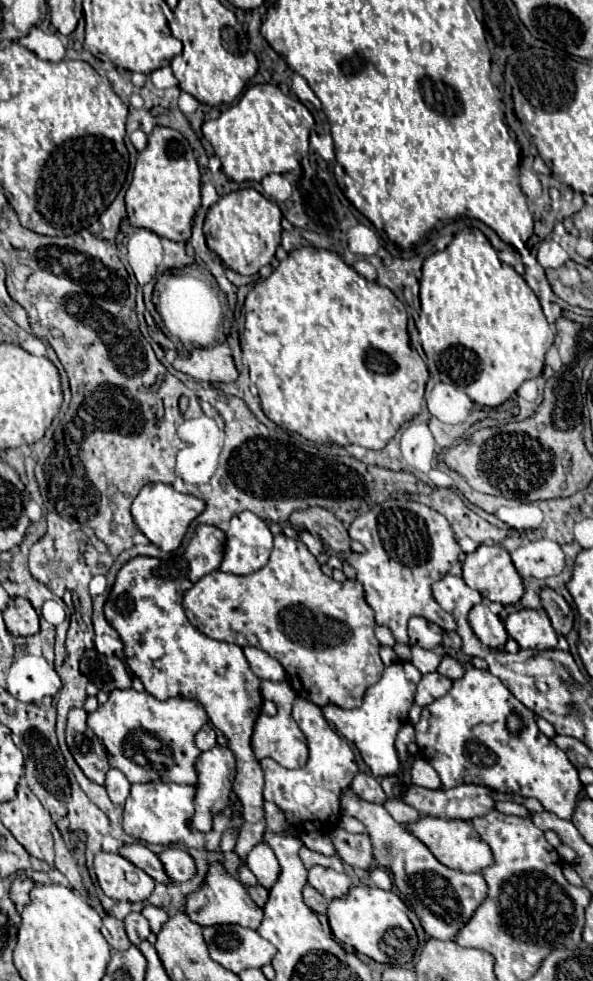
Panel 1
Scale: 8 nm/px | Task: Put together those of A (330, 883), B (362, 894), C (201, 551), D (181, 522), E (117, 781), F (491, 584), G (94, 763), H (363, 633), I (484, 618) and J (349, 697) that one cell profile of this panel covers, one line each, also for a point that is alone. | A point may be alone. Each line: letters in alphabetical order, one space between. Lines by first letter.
A
B
C
D
E
F
G
H J
I

